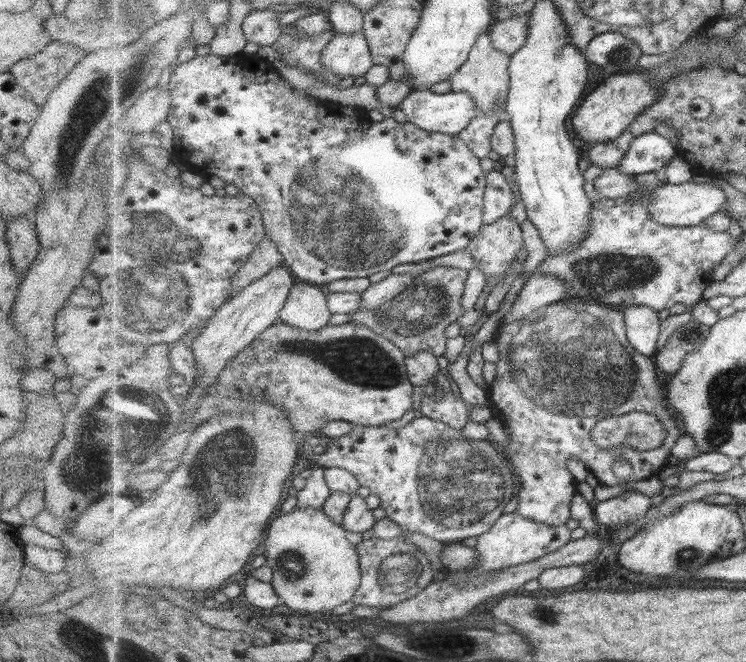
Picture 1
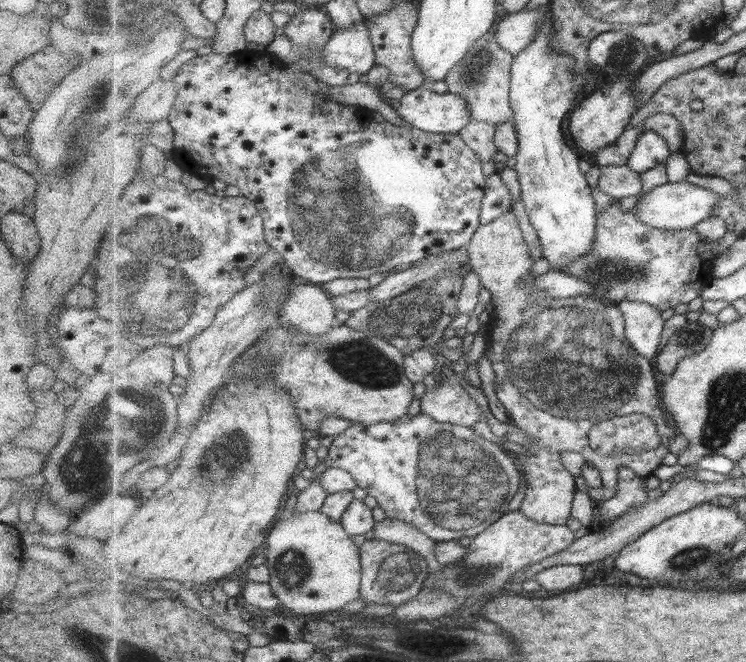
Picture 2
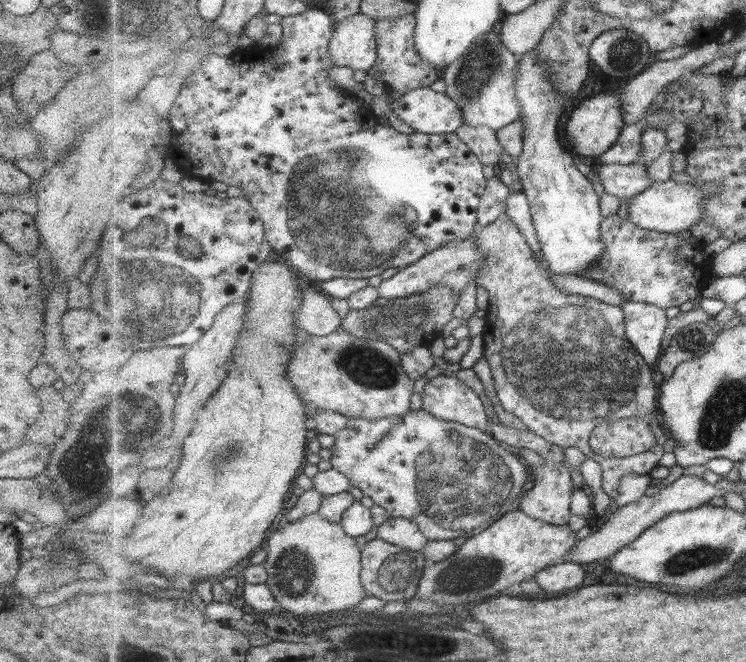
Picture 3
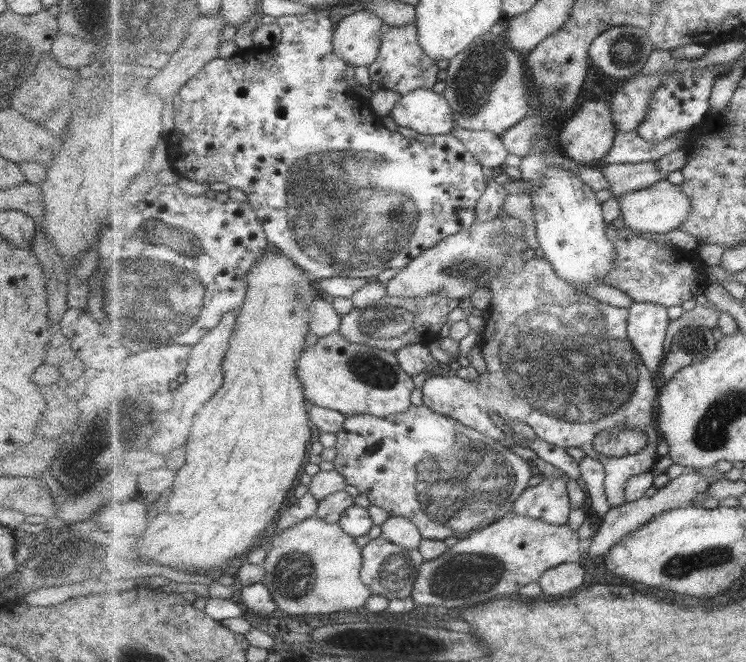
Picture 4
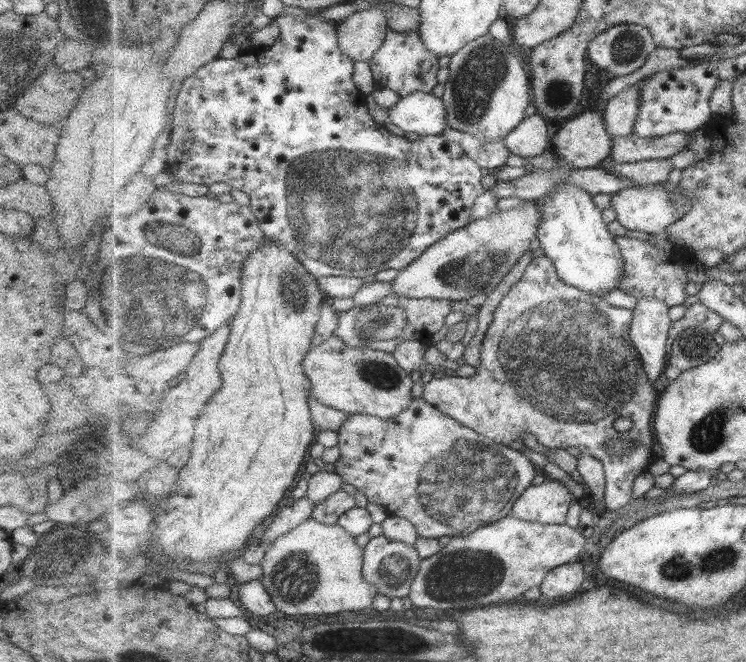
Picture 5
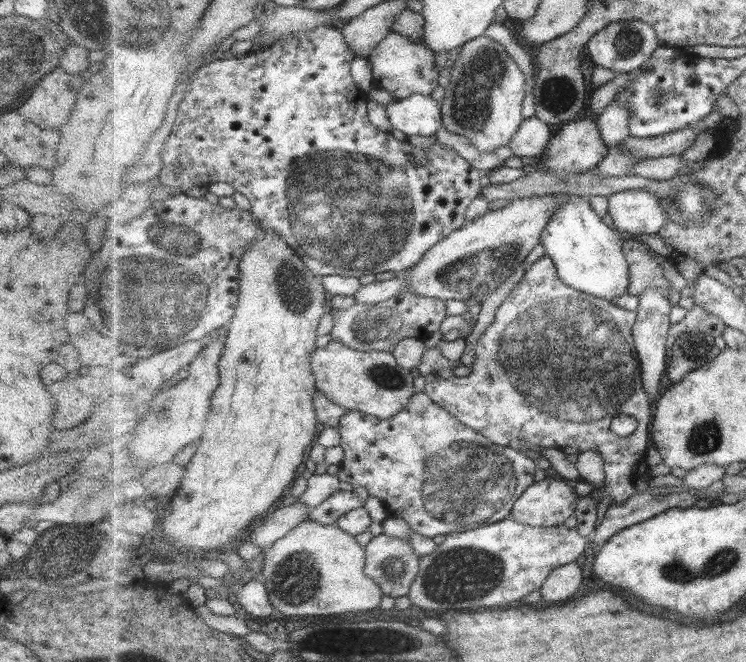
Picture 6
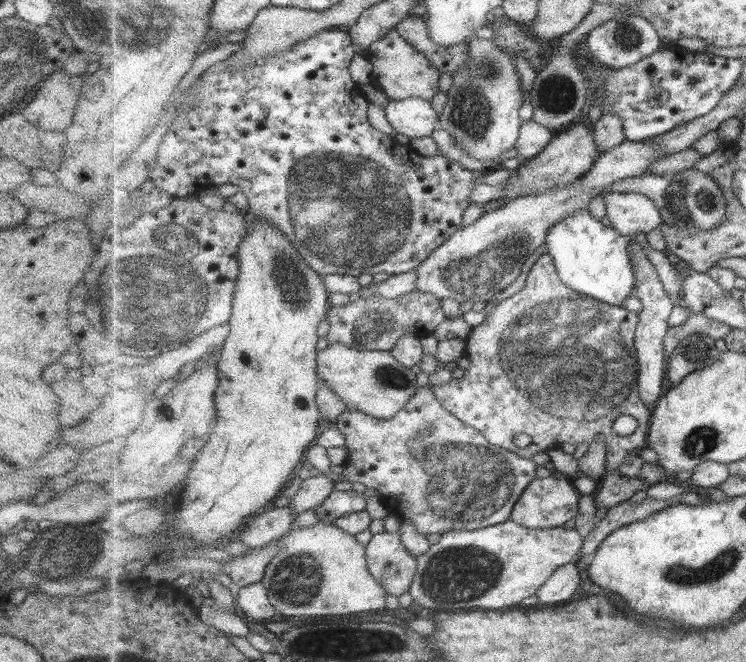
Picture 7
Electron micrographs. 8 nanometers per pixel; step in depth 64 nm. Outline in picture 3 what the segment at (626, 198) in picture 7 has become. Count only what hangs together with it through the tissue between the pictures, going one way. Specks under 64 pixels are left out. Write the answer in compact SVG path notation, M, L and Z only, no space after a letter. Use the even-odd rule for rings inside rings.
M673 180L654 182L639 196L629 199L629 218L639 228L647 231L667 233L669 235L683 230L691 230L703 216L703 204L709 194L690 183L678 183Z

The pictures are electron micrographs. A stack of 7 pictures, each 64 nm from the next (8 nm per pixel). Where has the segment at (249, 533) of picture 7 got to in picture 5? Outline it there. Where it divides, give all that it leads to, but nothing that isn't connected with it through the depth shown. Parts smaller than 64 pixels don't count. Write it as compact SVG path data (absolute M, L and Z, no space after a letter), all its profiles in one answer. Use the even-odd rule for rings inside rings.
M307 496L299 499L288 507L285 506L281 508L265 529L265 533L262 536L262 542L265 542L265 544L271 542L272 544L290 530L297 528L297 526L303 524L306 520L311 519L314 508L315 504L309 501Z

